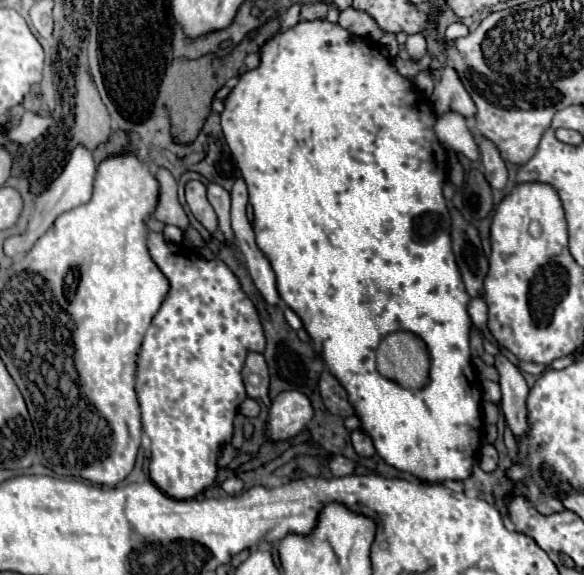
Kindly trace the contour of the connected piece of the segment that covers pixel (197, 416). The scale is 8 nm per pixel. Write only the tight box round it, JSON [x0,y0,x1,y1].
[136,232,264,500]

